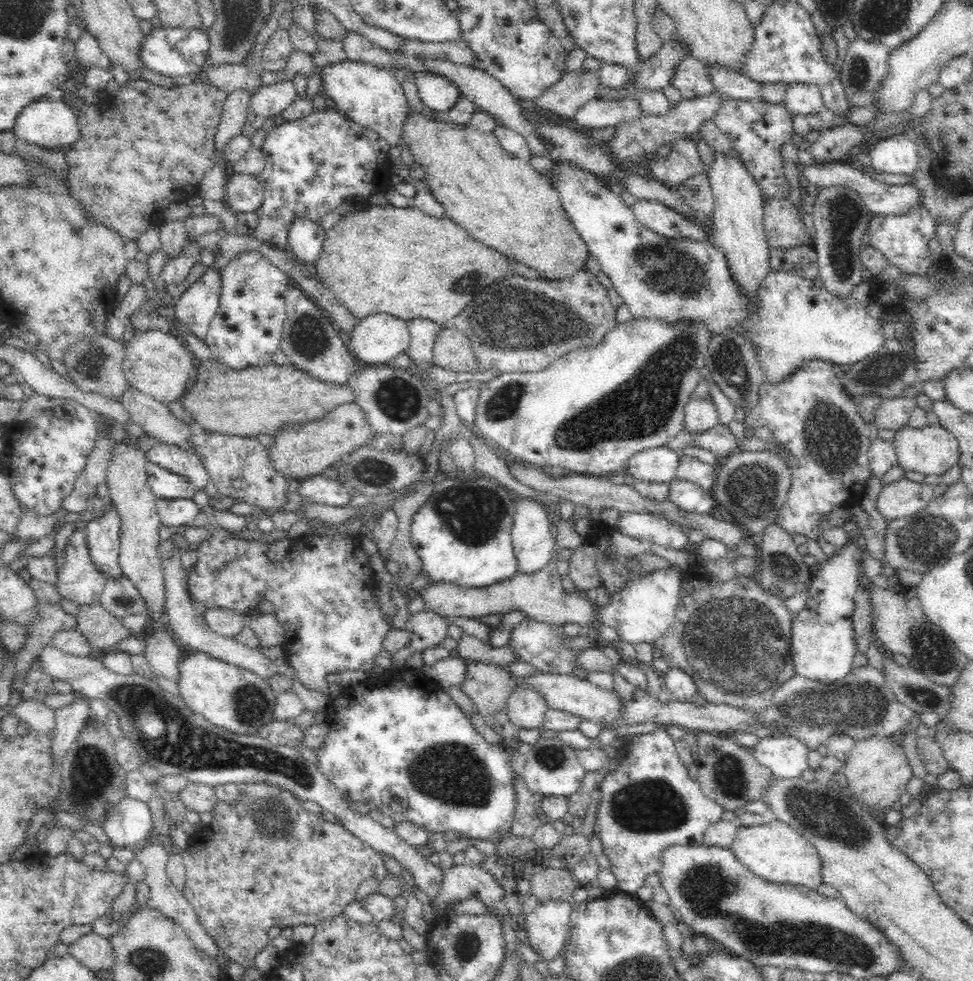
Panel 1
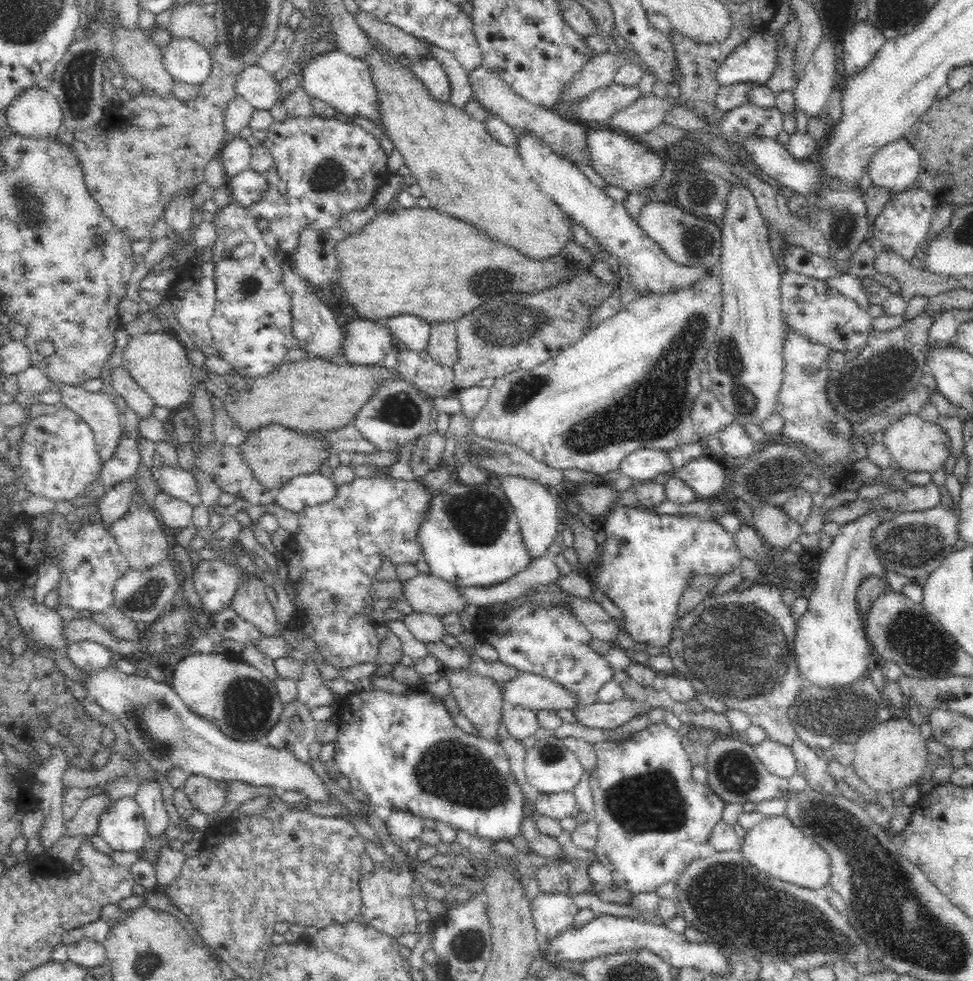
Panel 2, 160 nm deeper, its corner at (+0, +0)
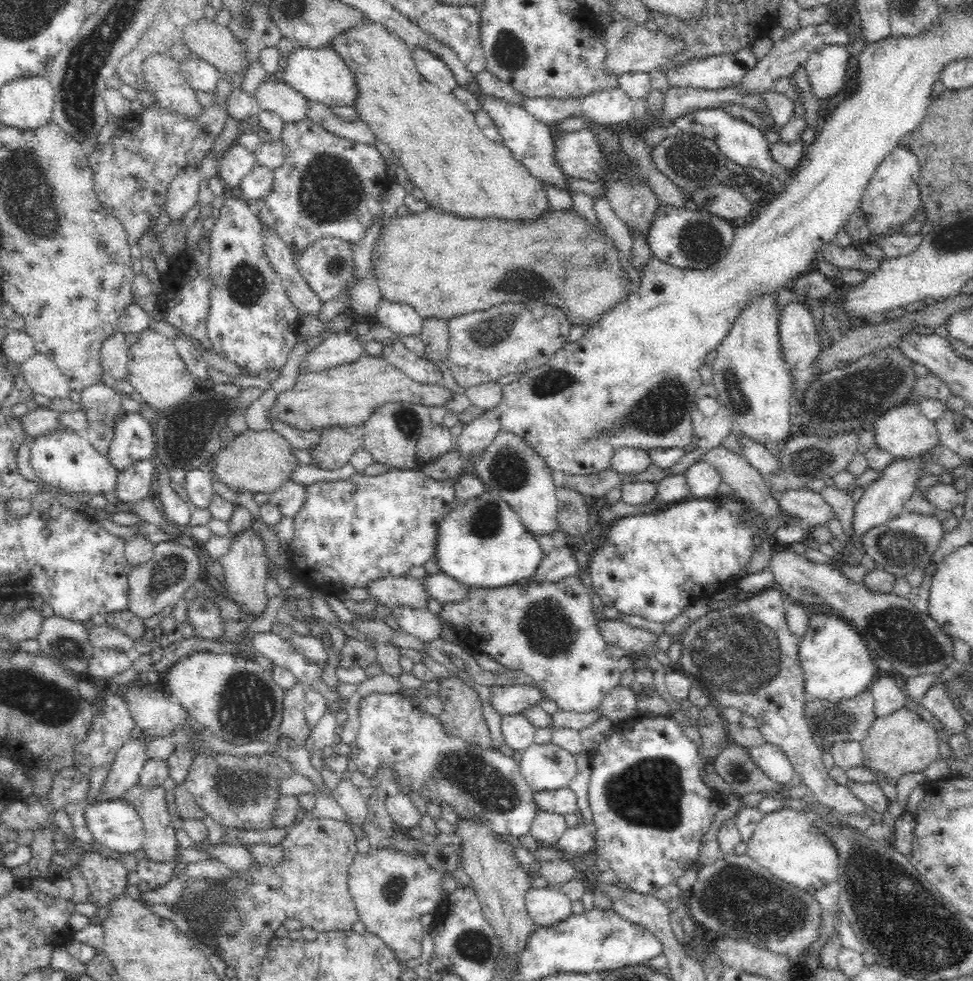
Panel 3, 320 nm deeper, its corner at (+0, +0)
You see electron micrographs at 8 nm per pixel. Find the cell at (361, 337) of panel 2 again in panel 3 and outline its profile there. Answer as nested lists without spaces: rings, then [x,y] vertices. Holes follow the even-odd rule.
[[[335,334],[326,338],[312,351],[308,351],[301,362],[300,370],[323,371],[330,367],[359,360],[364,354],[364,341],[350,334]]]

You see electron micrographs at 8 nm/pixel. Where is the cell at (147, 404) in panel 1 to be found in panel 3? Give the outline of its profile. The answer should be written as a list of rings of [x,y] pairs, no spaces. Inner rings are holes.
[[[114,332],[101,347],[101,364],[103,370],[110,376],[123,382],[128,380],[128,349],[125,342],[125,334]]]

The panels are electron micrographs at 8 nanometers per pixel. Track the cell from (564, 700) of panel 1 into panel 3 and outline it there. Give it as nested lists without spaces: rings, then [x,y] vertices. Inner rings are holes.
[[[524,684],[490,686],[488,703],[500,716],[513,715],[538,705],[544,697],[541,687]]]

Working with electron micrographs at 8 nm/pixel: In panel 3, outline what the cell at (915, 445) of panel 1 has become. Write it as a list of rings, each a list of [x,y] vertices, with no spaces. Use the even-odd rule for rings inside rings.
[[[909,401],[896,405],[889,410],[874,424],[870,424],[870,430],[874,431],[875,444],[882,447],[895,457],[915,458],[922,457],[926,453],[932,453],[936,445],[940,444],[935,422],[925,418],[916,404]]]

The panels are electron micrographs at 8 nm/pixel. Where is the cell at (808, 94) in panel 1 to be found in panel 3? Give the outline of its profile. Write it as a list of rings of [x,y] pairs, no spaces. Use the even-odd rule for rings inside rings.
[[[826,44],[814,49],[805,62],[805,69],[818,99],[836,94],[845,83],[850,54],[845,46]]]

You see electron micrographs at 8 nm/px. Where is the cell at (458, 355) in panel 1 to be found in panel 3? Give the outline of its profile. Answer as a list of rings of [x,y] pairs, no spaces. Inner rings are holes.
[[[437,317],[423,318],[420,340],[424,343],[429,361],[446,362],[449,352],[447,320]]]

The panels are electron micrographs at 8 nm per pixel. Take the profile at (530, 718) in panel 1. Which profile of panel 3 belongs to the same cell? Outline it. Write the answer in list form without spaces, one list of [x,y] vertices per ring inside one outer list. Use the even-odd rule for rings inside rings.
[[[522,713],[501,716],[502,737],[504,744],[512,750],[524,753],[534,744],[534,732],[537,728]]]

